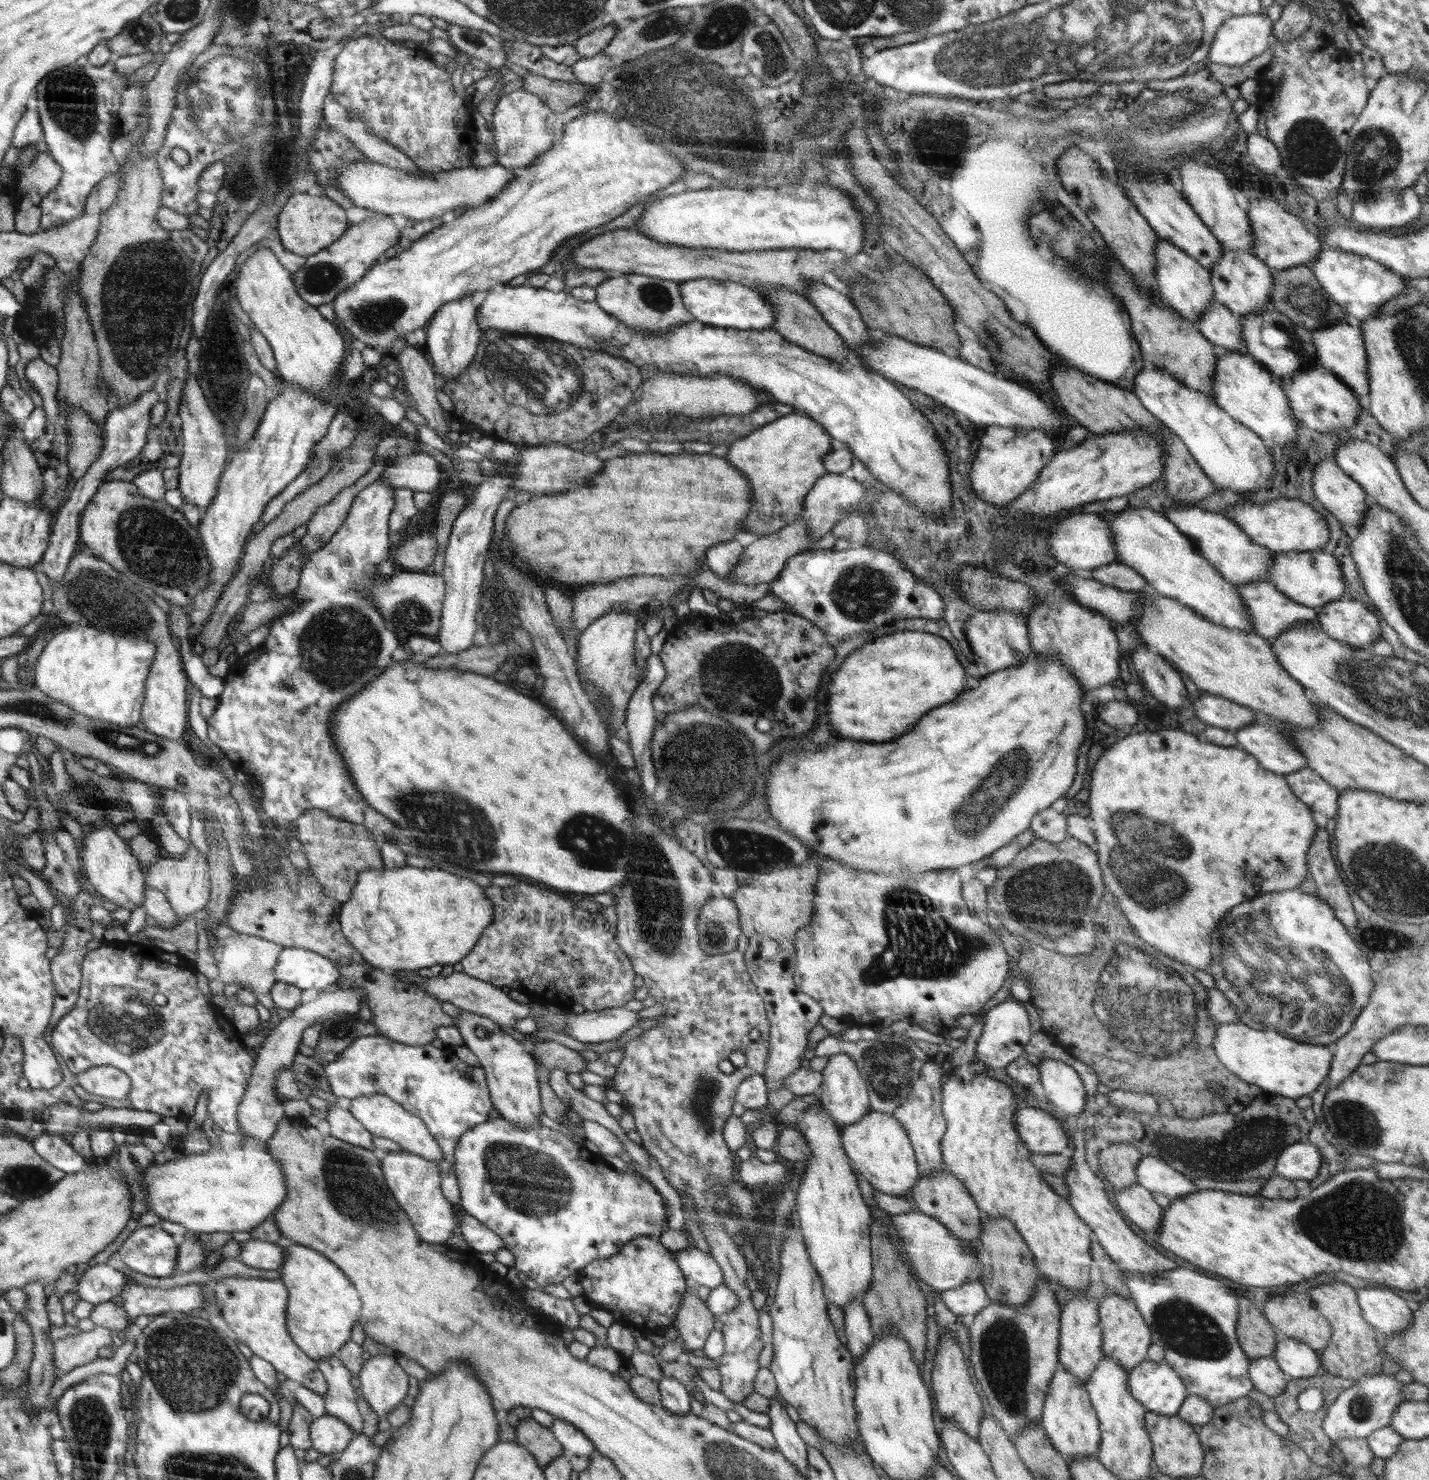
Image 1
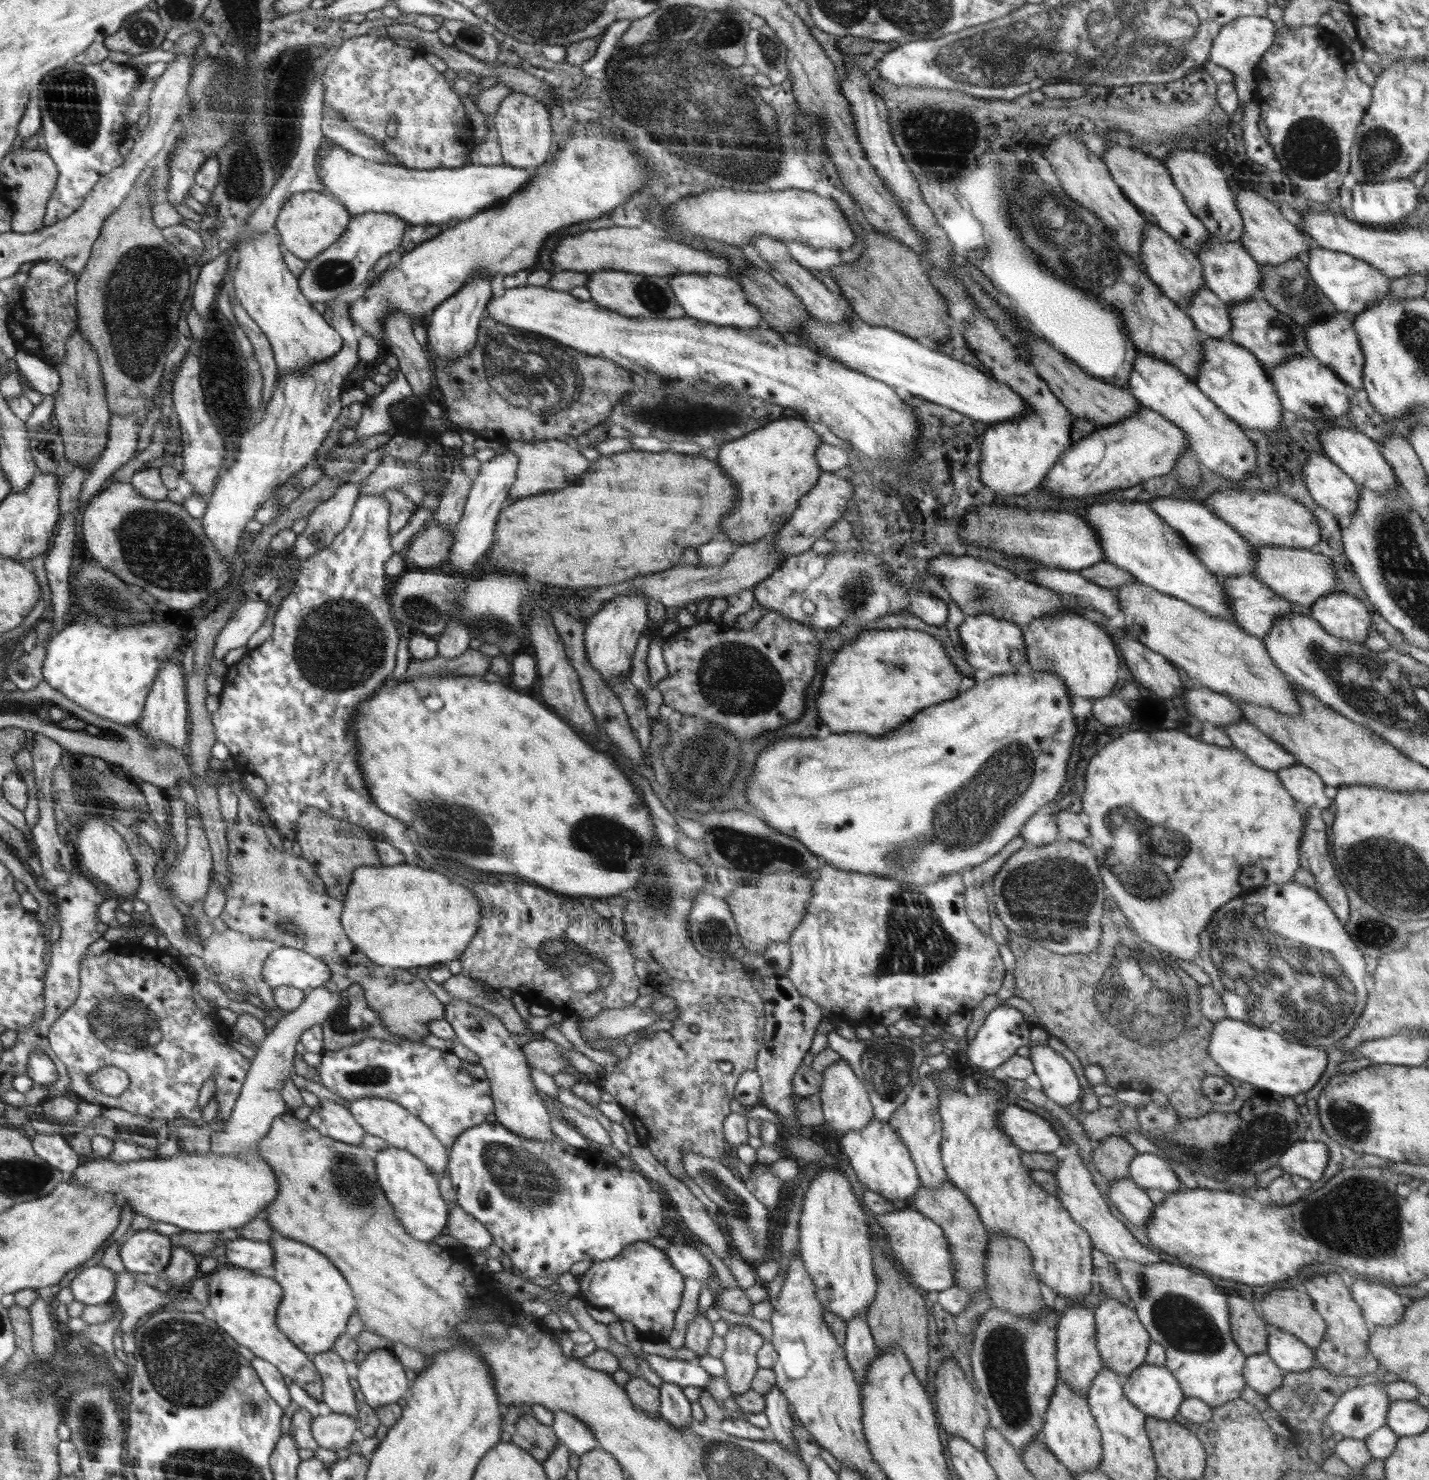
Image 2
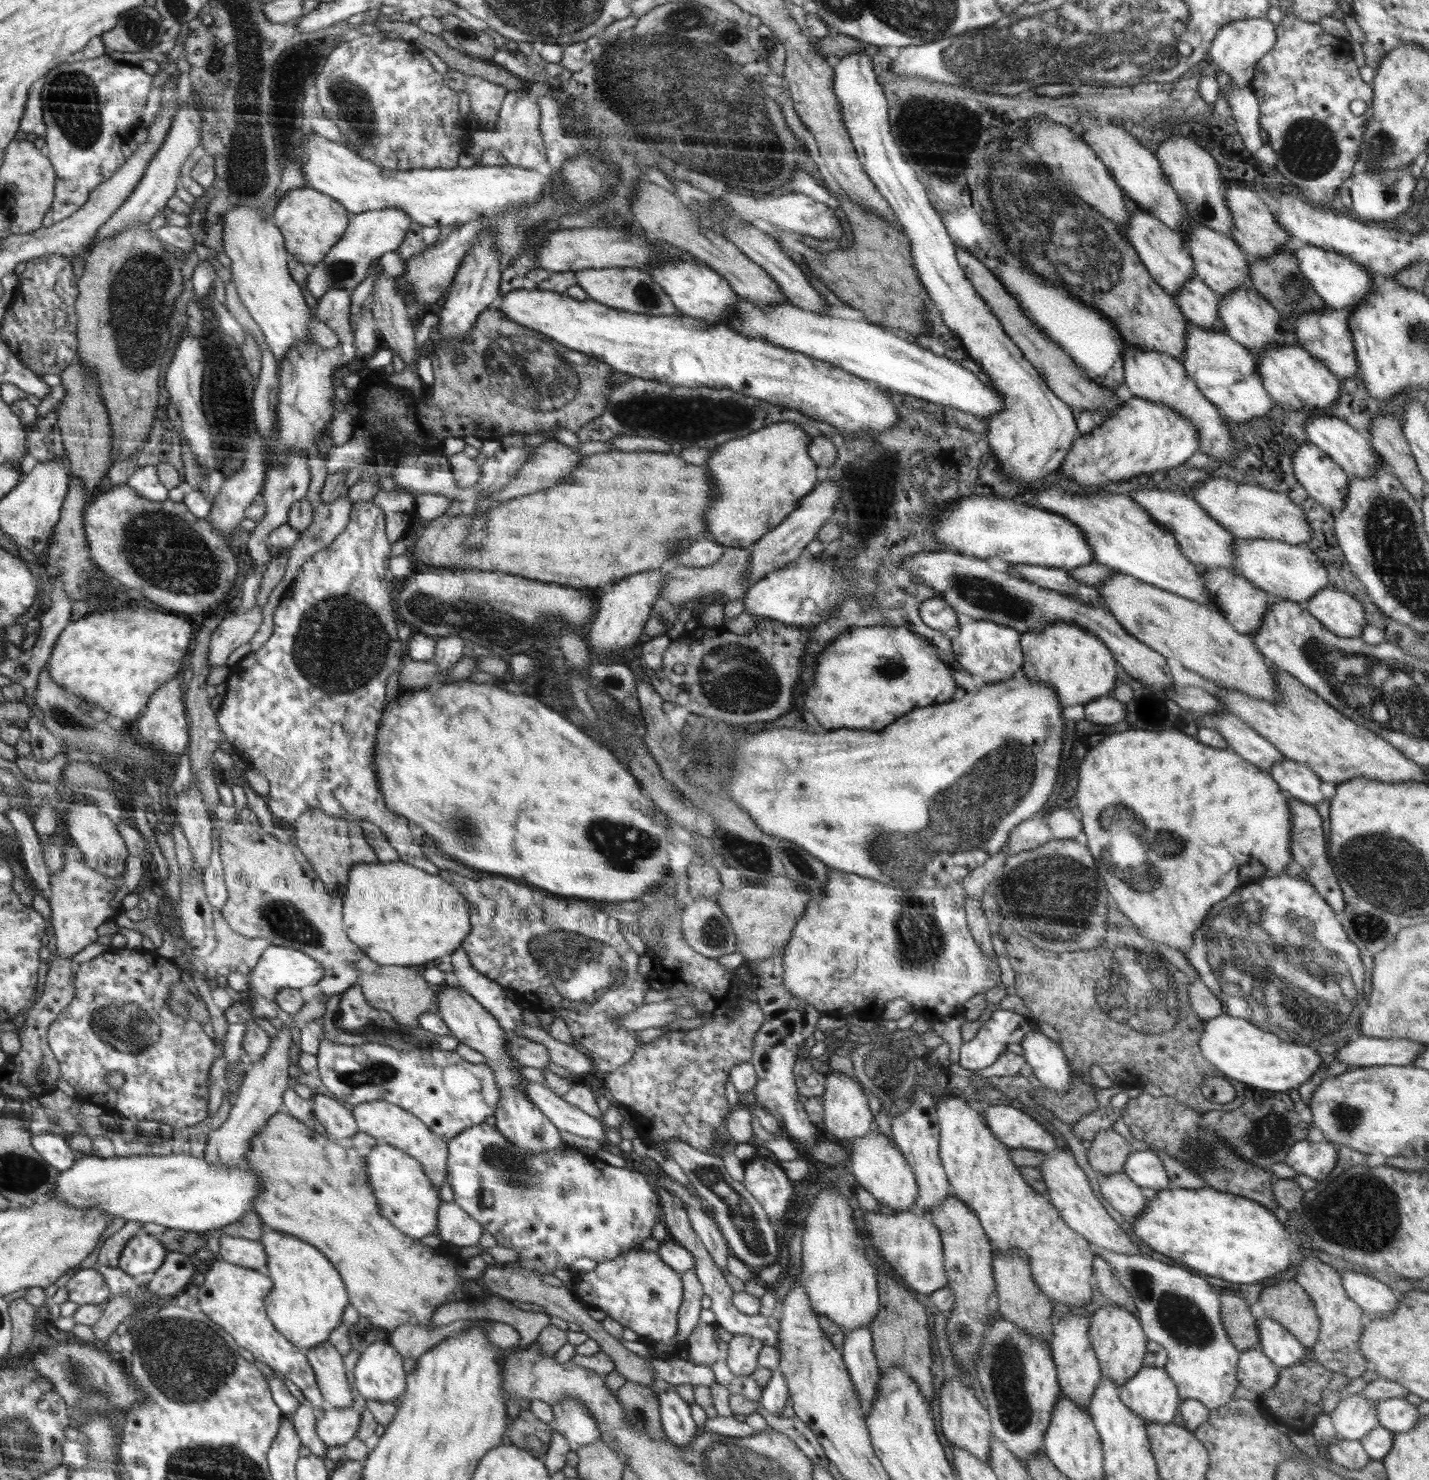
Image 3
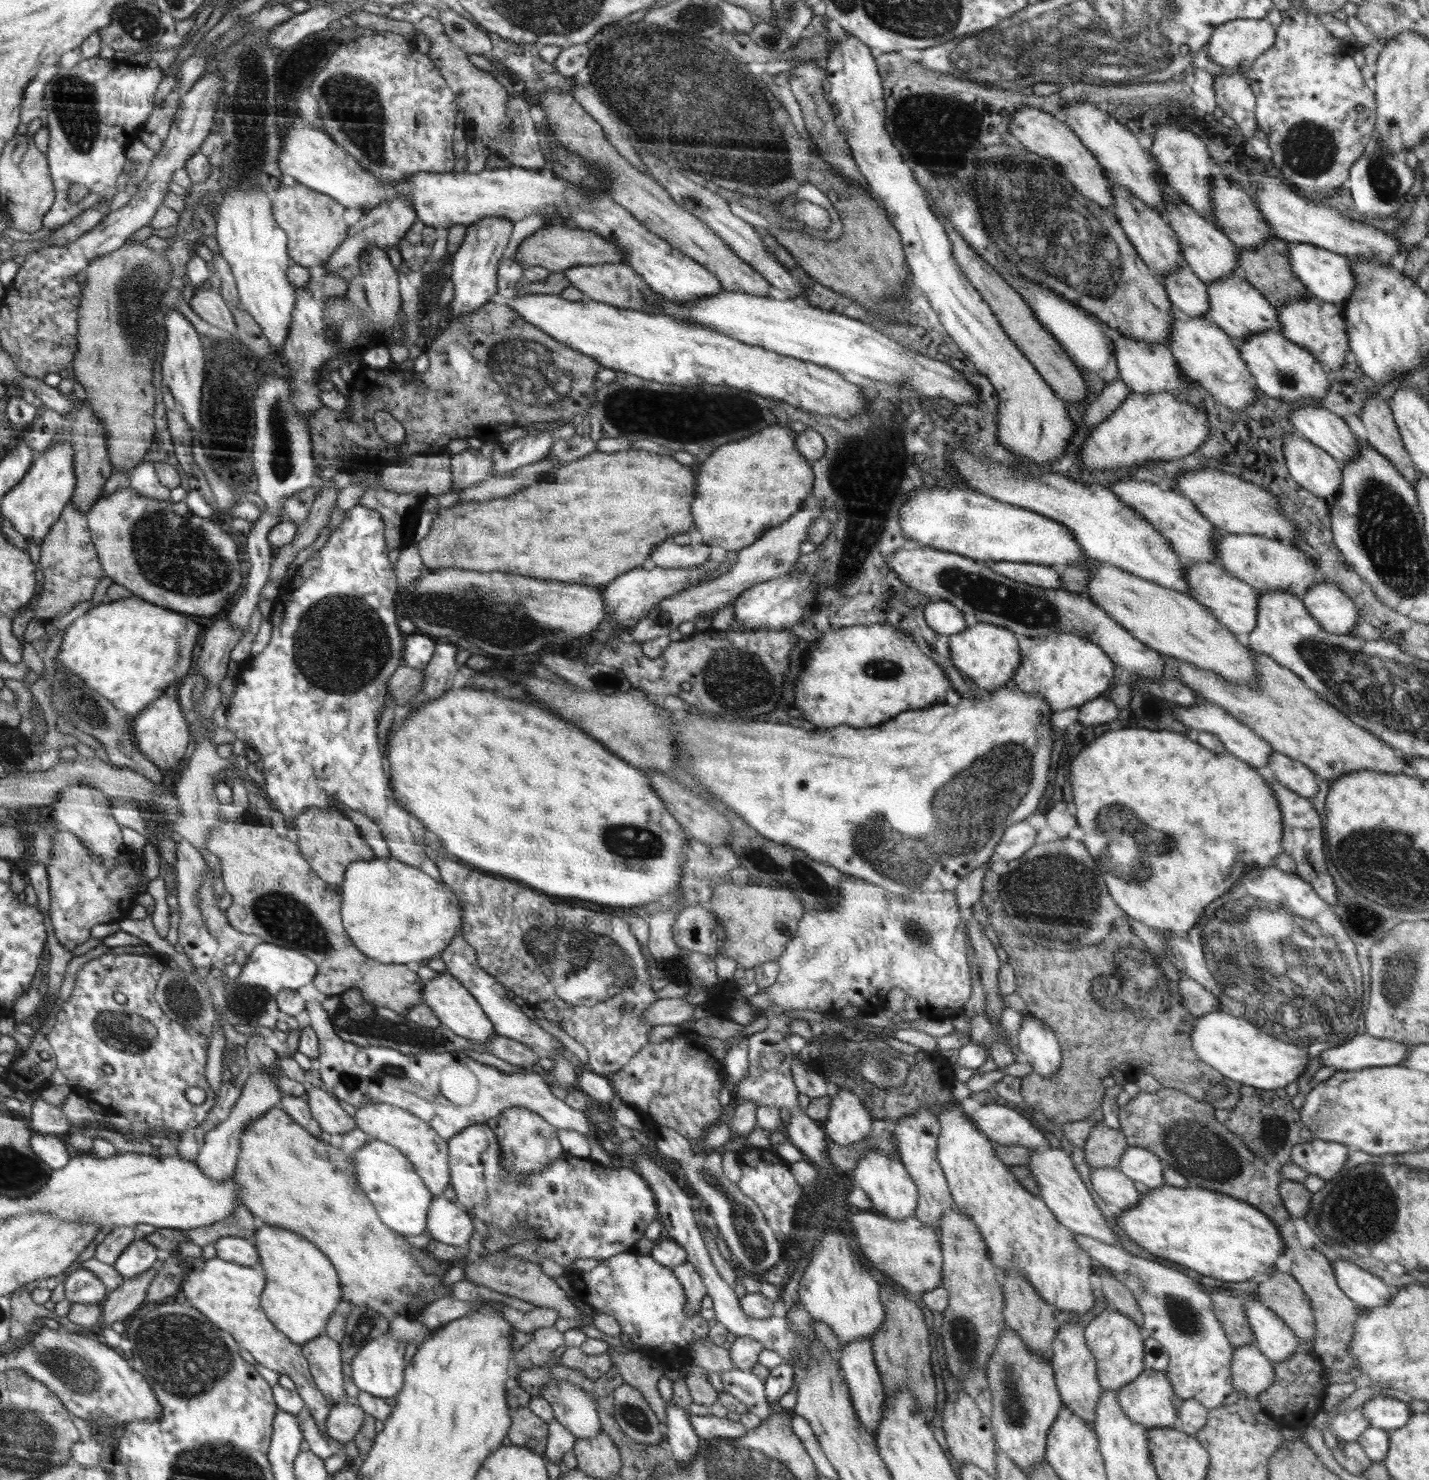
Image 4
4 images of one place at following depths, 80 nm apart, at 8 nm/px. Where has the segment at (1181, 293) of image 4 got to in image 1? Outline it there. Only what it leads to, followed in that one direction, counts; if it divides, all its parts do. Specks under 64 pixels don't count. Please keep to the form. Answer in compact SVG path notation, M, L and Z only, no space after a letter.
M1216 300L1200 316L1199 331L1223 352L1248 353L1243 342L1241 316Z

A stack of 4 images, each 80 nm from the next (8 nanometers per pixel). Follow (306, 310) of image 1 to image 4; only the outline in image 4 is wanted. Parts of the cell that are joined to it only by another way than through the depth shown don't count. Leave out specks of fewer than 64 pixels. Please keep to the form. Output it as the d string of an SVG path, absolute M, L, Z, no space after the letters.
M234 187L219 201L217 211L216 240L235 278L242 307L261 326L272 351L280 351L292 330L298 297L286 276L291 259L288 234L273 216L271 196L258 187L254 190Z

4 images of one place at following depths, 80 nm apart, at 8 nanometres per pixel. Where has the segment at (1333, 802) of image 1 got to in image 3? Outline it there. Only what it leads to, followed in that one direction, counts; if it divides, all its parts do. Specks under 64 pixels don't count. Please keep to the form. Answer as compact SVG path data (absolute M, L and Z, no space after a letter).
M1282 759L1274 763L1268 771L1282 790L1295 799L1313 806L1323 799L1320 792L1321 778L1304 763Z

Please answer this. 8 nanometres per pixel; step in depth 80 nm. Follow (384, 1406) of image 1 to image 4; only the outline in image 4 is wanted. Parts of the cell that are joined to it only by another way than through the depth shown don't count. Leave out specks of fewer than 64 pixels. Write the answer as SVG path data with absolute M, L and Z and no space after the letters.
M391 1331L373 1338L358 1351L351 1362L352 1380L359 1390L383 1399L396 1397L404 1386L404 1343L402 1339L392 1337Z

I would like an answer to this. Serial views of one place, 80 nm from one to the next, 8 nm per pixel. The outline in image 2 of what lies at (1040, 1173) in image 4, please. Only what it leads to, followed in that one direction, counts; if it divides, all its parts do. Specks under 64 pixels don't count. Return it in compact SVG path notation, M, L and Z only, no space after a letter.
M1072 1148L1072 1154L1058 1162L1058 1166L1053 1170L1056 1184L1058 1184L1056 1186L1058 1192L1054 1196L1058 1198L1058 1201L1062 1201L1062 1207L1069 1212L1072 1220L1088 1233L1095 1248L1112 1256L1115 1260L1132 1260L1136 1264L1146 1266L1164 1262L1160 1255L1153 1252L1153 1249L1138 1242L1138 1239L1126 1229L1123 1222L1112 1216L1110 1208L1104 1202L1102 1194L1092 1181L1091 1173L1084 1167L1082 1158L1075 1149Z

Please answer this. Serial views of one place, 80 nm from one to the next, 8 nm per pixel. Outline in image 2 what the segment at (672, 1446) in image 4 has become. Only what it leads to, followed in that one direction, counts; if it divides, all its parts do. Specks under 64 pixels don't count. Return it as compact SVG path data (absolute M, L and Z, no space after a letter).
M663 1382L659 1389L660 1416L673 1426L685 1428L692 1422L691 1402L682 1392L683 1387L674 1382Z

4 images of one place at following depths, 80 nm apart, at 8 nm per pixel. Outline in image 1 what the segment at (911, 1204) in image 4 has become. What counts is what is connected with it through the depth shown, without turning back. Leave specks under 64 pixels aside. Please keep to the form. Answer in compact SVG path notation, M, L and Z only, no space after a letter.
M871 1110L858 1123L841 1128L841 1142L852 1169L864 1176L877 1192L894 1197L909 1196L921 1175L920 1167L906 1130L891 1114Z

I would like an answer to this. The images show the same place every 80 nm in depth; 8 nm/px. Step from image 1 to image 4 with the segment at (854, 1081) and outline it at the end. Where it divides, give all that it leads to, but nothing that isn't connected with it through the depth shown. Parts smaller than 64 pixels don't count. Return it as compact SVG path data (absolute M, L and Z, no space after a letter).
M831 1085L831 1107L824 1126L827 1140L848 1147L867 1138L874 1127L869 1110L849 1088Z

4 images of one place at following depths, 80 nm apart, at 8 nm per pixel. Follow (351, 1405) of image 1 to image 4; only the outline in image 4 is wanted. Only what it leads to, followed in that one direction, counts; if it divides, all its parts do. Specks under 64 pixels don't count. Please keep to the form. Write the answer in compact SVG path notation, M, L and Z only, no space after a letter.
M322 1334L304 1343L303 1348L317 1387L325 1393L326 1398L332 1398L335 1404L344 1402L346 1392L339 1344L328 1335Z

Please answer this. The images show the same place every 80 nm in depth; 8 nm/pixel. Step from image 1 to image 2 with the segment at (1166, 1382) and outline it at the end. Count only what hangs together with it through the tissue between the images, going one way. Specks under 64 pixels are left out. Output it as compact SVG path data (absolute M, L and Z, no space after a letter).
M1142 1364L1123 1382L1123 1392L1130 1403L1147 1417L1178 1419L1185 1396L1179 1382L1164 1365Z

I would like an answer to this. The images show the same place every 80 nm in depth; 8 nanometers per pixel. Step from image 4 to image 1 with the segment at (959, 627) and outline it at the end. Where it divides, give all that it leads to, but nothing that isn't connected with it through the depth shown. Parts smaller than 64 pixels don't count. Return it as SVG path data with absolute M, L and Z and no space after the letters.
M866 544L858 549L846 548L842 551L802 550L790 557L777 578L769 582L769 593L783 600L792 614L809 620L826 632L828 638L834 638L832 644L860 632L870 632L894 619L940 619L945 611L945 602L936 589L917 580L889 551L869 548Z

